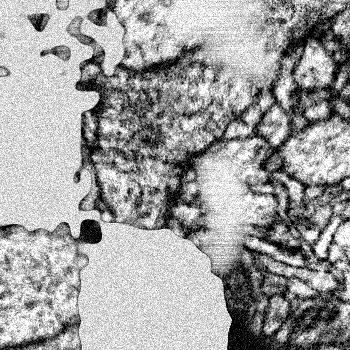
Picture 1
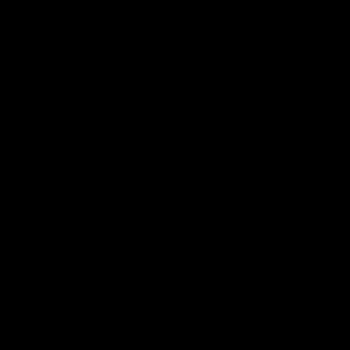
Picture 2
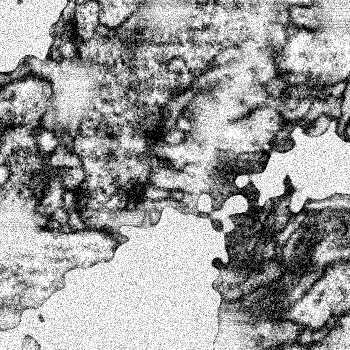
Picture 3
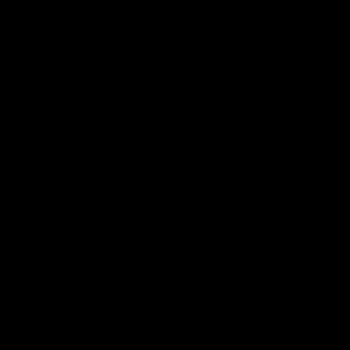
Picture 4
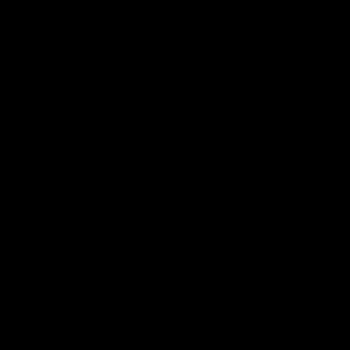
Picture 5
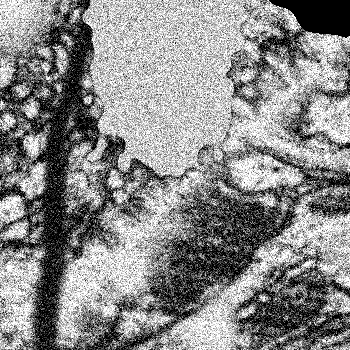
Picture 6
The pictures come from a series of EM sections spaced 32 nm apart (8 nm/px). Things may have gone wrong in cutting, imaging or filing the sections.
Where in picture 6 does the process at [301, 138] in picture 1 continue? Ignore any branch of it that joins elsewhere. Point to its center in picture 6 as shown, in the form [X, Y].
[347, 121]

